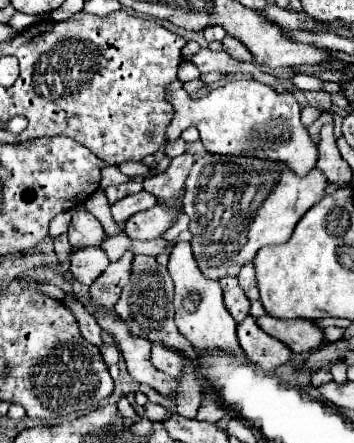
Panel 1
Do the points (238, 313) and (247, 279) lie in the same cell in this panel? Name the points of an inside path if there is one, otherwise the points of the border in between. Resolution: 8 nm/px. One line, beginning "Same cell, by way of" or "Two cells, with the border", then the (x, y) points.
Two cells, with the border (237, 277), (239, 285), (242, 287), (242, 290), (244, 291), (246, 298), (248, 298), (248, 300), (251, 301)

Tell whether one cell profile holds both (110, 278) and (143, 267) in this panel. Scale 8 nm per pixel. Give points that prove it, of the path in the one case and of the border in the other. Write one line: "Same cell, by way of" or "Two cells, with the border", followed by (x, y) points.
Two cells, with the border (115, 311), (116, 304), (120, 299), (122, 290), (124, 289), (125, 285), (128, 285), (132, 273), (132, 264), (135, 255)

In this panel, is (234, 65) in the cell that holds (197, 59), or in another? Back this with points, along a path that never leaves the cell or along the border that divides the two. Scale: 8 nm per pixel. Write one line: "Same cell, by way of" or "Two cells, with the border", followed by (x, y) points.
Same cell, by way of (210, 59)

